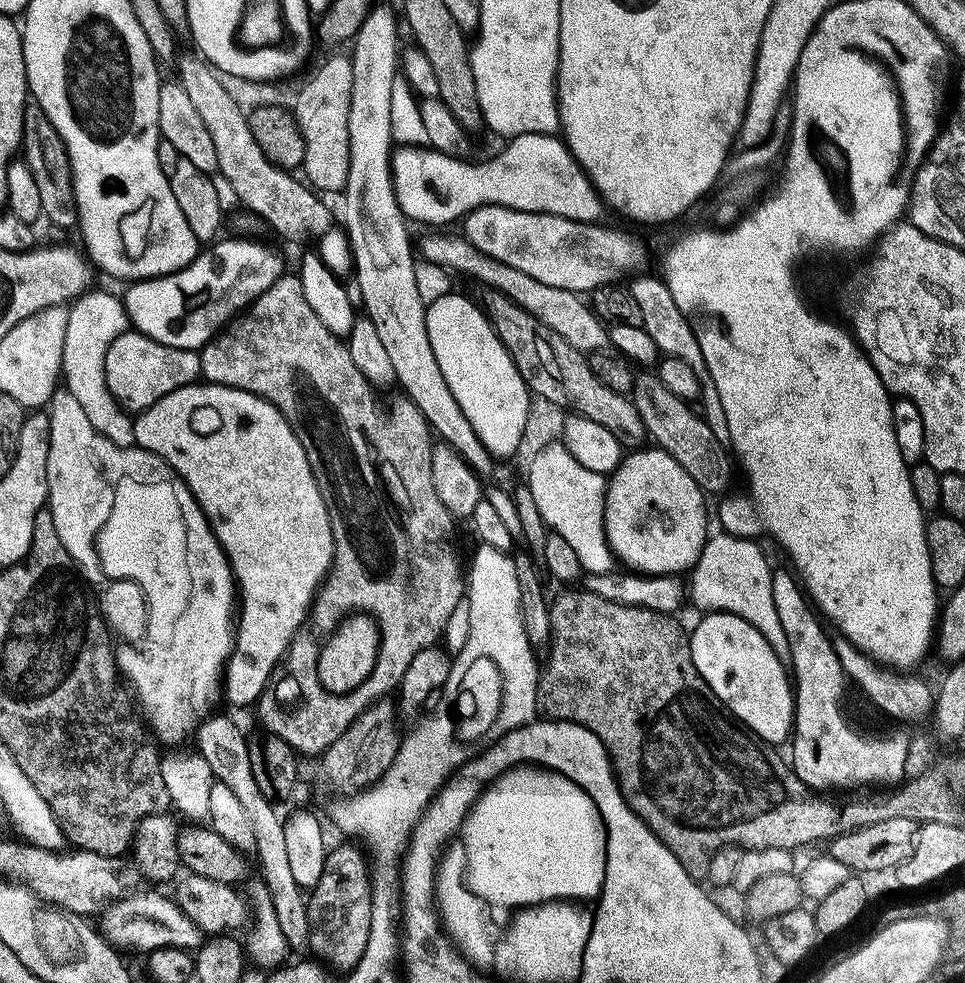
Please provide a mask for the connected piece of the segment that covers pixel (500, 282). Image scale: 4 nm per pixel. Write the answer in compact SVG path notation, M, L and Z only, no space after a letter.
M448 232L433 233L436 235L424 239L422 246L419 245L418 250L425 263L436 265L448 272L468 274L484 283L487 289L506 294L516 305L522 306L527 313L538 318L543 325L550 327L550 330L554 330L556 334L561 334L570 346L584 355L590 356L609 347L607 327L595 311L585 301L584 303L581 301L583 299L577 293L545 286L520 270L514 270L513 267L486 257L463 235L450 236L446 233Z

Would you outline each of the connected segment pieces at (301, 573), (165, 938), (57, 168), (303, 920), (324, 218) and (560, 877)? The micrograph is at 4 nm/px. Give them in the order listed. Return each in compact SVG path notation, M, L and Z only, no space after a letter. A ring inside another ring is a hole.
M207 382L192 384L189 388L182 390L174 390L174 394L166 394L166 398L162 398L162 402L150 406L150 410L139 413L134 420L134 434L136 435L136 447L162 458L184 479L185 486L195 494L196 501L200 503L206 518L212 523L212 532L218 538L222 550L228 555L232 574L236 577L238 592L242 599L238 604L236 650L233 652L231 660L228 661L222 692L227 703L229 700L236 708L248 708L251 704L253 707L273 683L272 671L275 670L276 663L279 660L281 663L287 657L288 647L297 643L299 636L296 635L299 634L300 627L302 627L302 632L305 625L309 623L314 612L314 601L322 585L327 581L324 579L327 578L331 568L333 571L336 564L334 530L330 522L330 514L326 510L326 502L322 498L322 490L310 470L310 458L306 458L306 450L302 450L302 442L298 442L290 422L286 422L286 418L282 418L280 411L269 400L264 400L252 392L243 392L237 388L223 388Z
M140 890L113 903L103 913L102 935L118 950L138 950L151 954L158 949L180 948L191 952L199 951L206 942L206 935L184 914L175 899L158 893Z
M29 99L24 111L22 156L38 181L44 220L52 223L56 228L75 229L80 223L80 215L76 212L76 195L72 185L72 163L68 160L68 152L64 149L60 135L56 133L54 126L46 118L42 106L34 99Z
M213 715L205 720L196 735L199 755L206 758L211 772L219 783L230 787L241 800L245 808L245 815L252 825L256 851L263 868L263 881L274 902L275 912L278 914L279 928L286 935L289 949L296 955L308 952L312 935L310 934L309 910L307 897L293 875L289 855L287 853L285 823L278 818L274 810L275 805L268 801L258 789L257 779L254 778L251 743L247 741L239 726L232 720Z
M194 54L186 58L181 57L178 62L179 68L178 82L192 99L202 122L213 136L218 153L219 173L247 207L245 209L262 222L268 222L280 237L288 240L296 240L310 234L318 238L328 235L334 226L331 210L302 180L300 182L296 180L298 178L295 175L276 168L266 158L250 131L245 109L242 110L224 86L225 81L217 71L203 57Z
M525 766L513 768L500 777L480 797L462 829L462 851L468 859L466 883L469 890L482 898L489 909L496 911L497 908L500 912L515 913L517 910L557 902L595 901L604 891L607 859L603 855L591 856L588 852L576 851L579 848L607 849L608 839L603 836L598 823L601 816L587 810L576 812L580 805L582 797L579 790L562 786L556 772ZM564 824L572 824L573 829L568 828L564 832Z

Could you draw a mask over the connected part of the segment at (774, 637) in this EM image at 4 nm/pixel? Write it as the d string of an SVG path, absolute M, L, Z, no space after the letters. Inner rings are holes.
M718 532L711 535L707 546L703 548L699 562L693 568L688 580L688 596L701 613L714 612L732 613L742 618L770 644L785 664L790 659L790 644L787 641L786 630L779 620L775 609L773 588L773 565L770 566L763 550L754 540L742 540L728 533Z

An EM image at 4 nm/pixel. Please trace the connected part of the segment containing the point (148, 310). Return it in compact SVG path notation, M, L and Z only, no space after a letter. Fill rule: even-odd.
M252 240L221 242L174 275L137 281L129 287L124 301L135 331L172 349L201 351L285 275L284 260L272 249Z

